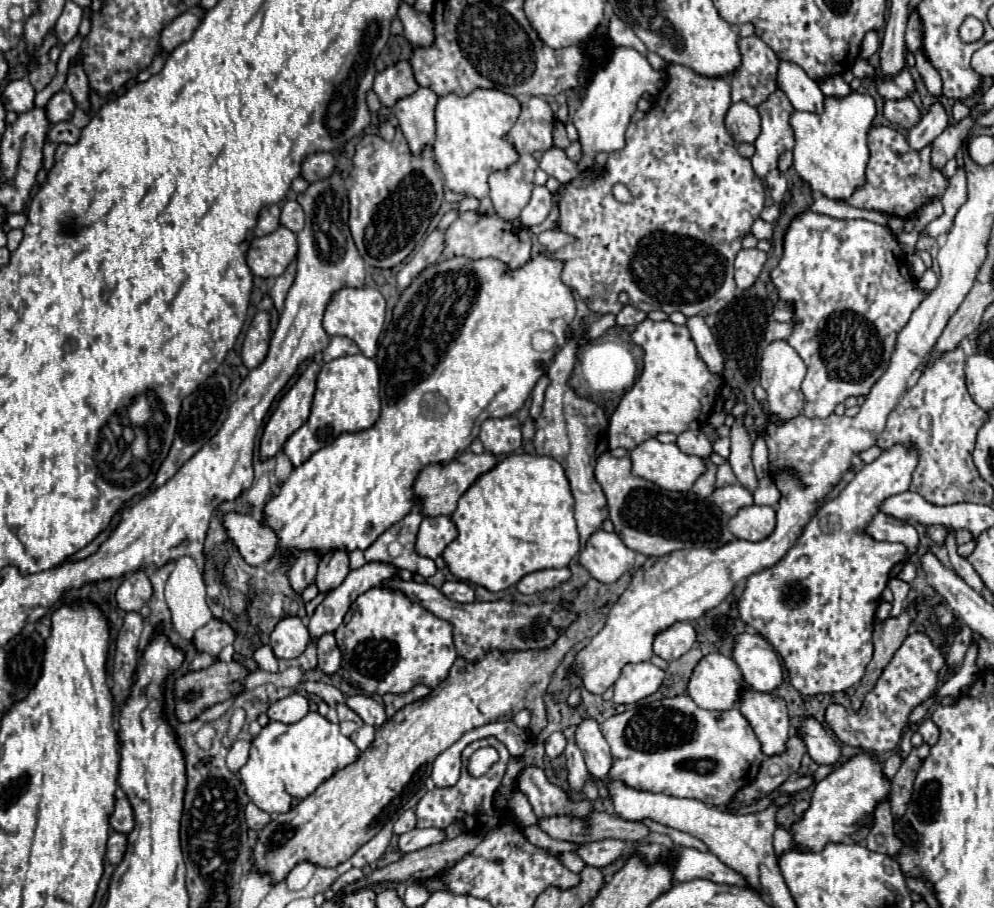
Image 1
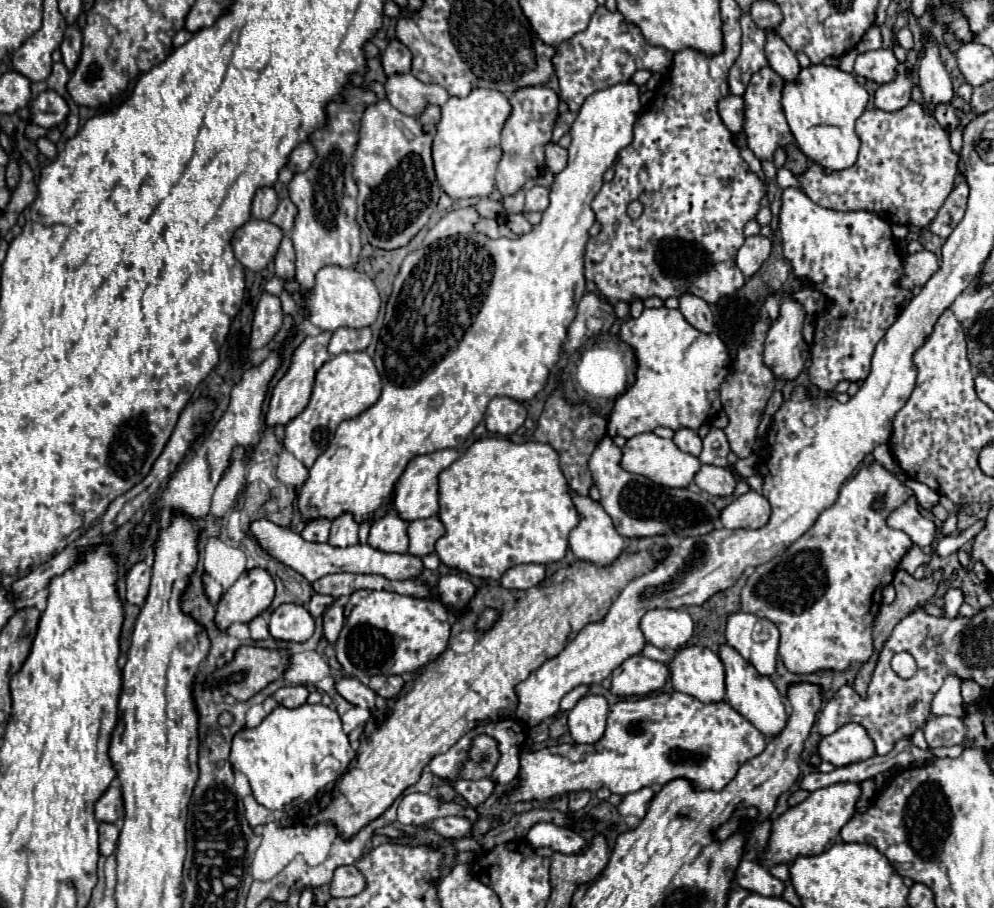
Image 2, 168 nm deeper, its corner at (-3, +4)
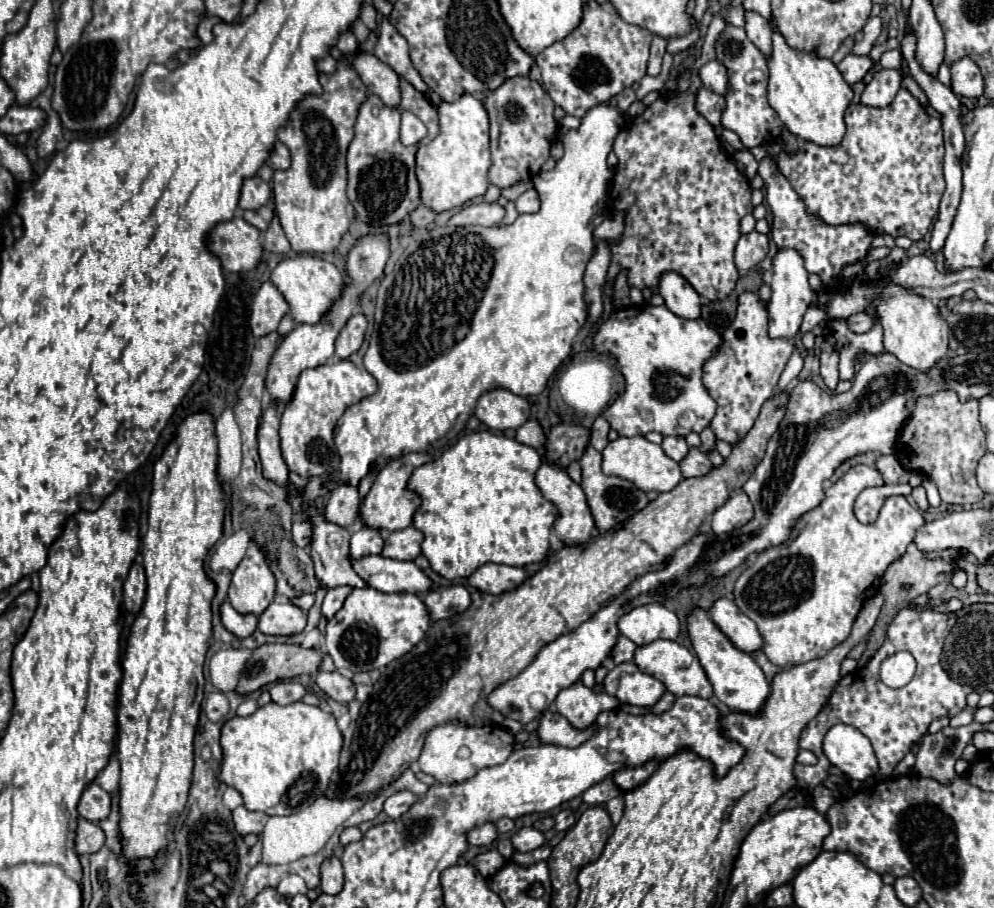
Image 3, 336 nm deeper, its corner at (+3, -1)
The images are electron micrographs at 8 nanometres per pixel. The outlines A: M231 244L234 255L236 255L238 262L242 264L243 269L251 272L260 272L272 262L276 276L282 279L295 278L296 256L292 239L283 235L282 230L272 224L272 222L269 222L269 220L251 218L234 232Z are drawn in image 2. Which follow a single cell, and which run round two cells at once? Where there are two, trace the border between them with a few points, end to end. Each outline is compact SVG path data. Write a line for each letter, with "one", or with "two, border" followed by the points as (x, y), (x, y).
A: two, border (283, 235), (277, 248), (272, 261)

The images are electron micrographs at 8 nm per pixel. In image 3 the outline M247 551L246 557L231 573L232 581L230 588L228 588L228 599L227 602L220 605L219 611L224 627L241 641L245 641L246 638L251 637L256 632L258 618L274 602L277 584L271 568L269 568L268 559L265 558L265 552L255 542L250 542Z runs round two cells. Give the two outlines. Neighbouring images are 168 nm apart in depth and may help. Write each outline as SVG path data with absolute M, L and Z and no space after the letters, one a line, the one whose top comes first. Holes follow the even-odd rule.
M250 542L246 557L232 572L227 602L241 615L259 617L274 602L277 581L265 552Z
M229 602L220 605L219 612L224 627L241 641L251 637L258 628L259 617L254 616L254 614L241 615L232 608Z

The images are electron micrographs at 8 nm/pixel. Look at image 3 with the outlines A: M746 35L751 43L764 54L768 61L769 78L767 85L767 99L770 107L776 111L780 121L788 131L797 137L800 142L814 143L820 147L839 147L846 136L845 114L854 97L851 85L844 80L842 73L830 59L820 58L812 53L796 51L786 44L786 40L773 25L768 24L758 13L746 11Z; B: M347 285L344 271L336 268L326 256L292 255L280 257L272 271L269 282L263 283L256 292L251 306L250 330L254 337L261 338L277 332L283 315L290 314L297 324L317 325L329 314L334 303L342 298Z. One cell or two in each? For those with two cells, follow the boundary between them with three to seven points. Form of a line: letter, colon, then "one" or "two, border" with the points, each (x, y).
A: two, border (775, 30), (771, 34), (772, 48), (768, 59)
B: two, border (269, 282), (282, 295), (289, 313)

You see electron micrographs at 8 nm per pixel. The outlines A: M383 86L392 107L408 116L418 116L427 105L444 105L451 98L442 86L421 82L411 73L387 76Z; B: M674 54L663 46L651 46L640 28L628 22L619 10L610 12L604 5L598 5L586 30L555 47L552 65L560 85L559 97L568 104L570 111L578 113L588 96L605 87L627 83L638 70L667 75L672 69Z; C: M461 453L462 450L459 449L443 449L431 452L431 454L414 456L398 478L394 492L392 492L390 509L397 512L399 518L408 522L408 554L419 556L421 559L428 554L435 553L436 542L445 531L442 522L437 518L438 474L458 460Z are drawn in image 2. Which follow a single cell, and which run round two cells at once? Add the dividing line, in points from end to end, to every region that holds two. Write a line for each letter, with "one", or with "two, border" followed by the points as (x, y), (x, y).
A: one
B: one
C: two, border (436, 516), (432, 515), (430, 517), (413, 519), (408, 523)

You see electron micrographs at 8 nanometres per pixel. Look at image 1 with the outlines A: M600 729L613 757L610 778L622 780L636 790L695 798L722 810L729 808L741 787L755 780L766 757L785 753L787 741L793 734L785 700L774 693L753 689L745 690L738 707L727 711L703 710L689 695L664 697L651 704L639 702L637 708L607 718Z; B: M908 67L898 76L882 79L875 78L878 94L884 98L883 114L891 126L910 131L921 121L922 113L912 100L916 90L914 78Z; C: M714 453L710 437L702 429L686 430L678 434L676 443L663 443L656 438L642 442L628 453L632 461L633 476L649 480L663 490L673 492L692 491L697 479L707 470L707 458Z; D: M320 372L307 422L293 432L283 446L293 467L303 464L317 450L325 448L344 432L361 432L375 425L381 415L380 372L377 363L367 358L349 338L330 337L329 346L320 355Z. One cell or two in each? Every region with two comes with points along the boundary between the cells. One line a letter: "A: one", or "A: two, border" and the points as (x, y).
A: two, border (738, 707), (738, 710), (747, 720), (758, 739), (762, 753), (766, 756)
B: two, border (911, 99), (906, 97), (884, 101)
C: two, border (676, 442), (676, 445), (686, 453), (698, 455), (705, 459)
D: two, border (359, 353), (343, 355), (321, 362)

